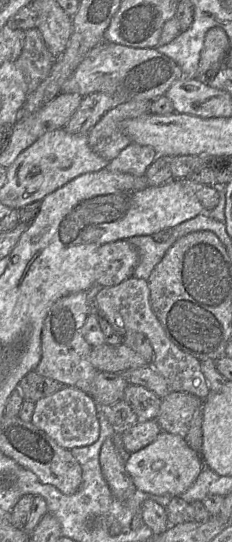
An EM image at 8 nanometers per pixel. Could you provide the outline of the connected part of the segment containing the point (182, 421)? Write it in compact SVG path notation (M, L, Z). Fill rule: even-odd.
M171 392L162 398L156 418L162 432L184 438L195 412L201 409L203 412L203 401L195 395L185 392Z

